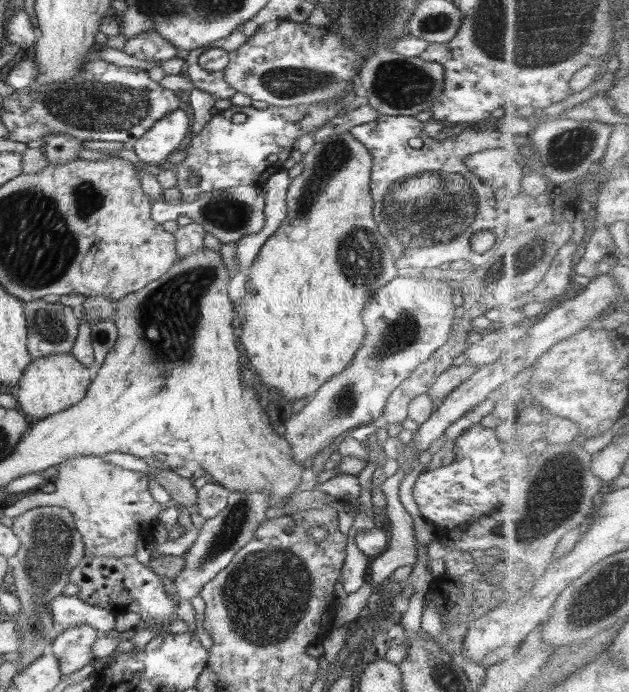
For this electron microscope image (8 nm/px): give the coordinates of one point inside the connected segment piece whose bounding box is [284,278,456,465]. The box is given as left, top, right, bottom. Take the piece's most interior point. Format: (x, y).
(408, 320)

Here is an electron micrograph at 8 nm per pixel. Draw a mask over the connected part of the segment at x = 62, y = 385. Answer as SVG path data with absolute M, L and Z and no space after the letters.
M71 353L51 354L44 358L33 359L26 367L16 390L12 392L18 402L18 410L31 421L38 421L58 415L62 410L78 404L86 396L92 378L94 372Z

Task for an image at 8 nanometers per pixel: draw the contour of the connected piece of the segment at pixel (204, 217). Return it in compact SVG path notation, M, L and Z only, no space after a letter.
M252 185L233 186L224 190L211 190L201 194L196 200L170 204L162 196L156 198L151 204L152 220L158 224L163 224L168 220L174 220L179 216L187 216L194 222L201 224L207 232L213 234L222 244L236 242L244 235L257 233L262 230L266 216L264 215L265 194L261 187Z

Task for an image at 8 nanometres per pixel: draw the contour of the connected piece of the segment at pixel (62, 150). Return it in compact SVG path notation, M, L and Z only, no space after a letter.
M50 133L44 139L45 143L41 149L50 166L78 160L85 142L66 133Z

